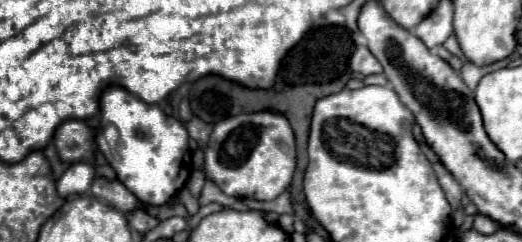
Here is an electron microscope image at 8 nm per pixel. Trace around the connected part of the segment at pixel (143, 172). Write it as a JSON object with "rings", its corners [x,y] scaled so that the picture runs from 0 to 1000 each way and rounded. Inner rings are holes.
{"rings":[[[216,347],[205,355],[190,397],[190,496],[197,521],[184,550],[182,587],[193,636],[216,686],[224,744],[270,835],[316,843],[343,777],[354,769],[366,694],[366,612],[362,554],[339,488],[320,479],[301,430],[282,430],[239,364]],[[207,517],[228,550],[220,620],[205,603],[193,554],[193,533]]]}

